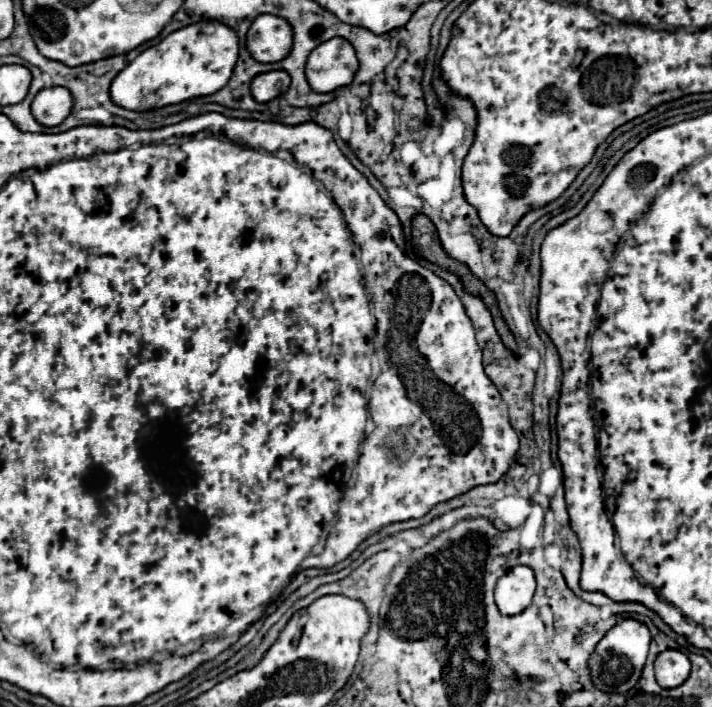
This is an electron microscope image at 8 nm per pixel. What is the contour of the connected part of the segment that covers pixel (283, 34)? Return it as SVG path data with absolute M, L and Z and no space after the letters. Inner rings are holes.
M273 14L257 16L247 32L247 50L257 62L283 60L291 50L291 42L291 26Z

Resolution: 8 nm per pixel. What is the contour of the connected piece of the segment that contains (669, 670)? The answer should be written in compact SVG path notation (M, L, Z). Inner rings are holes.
M665 650L655 660L655 678L663 688L675 688L687 680L691 672L689 658L679 650Z

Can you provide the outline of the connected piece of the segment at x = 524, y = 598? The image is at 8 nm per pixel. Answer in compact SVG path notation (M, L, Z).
M515 566L497 580L495 602L501 614L523 612L535 594L535 576L529 566Z

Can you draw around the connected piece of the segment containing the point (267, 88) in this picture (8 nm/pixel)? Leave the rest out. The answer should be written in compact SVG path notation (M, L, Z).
M273 70L273 72L263 72L251 80L251 96L257 102L269 102L275 96L281 96L289 88L289 74L285 70Z

